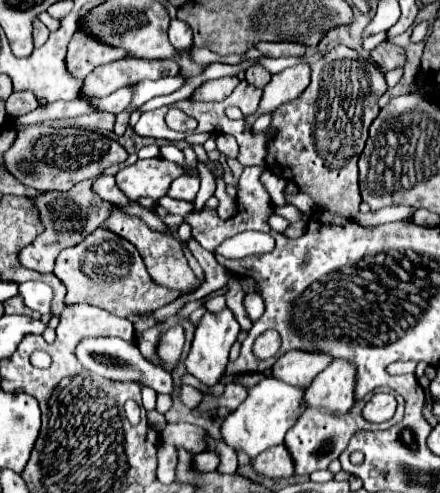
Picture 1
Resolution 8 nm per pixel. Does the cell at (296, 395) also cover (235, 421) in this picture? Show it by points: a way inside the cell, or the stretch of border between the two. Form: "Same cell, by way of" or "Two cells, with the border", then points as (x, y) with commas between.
Same cell, by way of (257, 417), (240, 414)

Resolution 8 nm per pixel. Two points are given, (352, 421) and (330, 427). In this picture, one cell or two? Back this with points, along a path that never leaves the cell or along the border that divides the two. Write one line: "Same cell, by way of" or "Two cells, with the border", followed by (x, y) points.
Same cell, by way of (345, 429)

